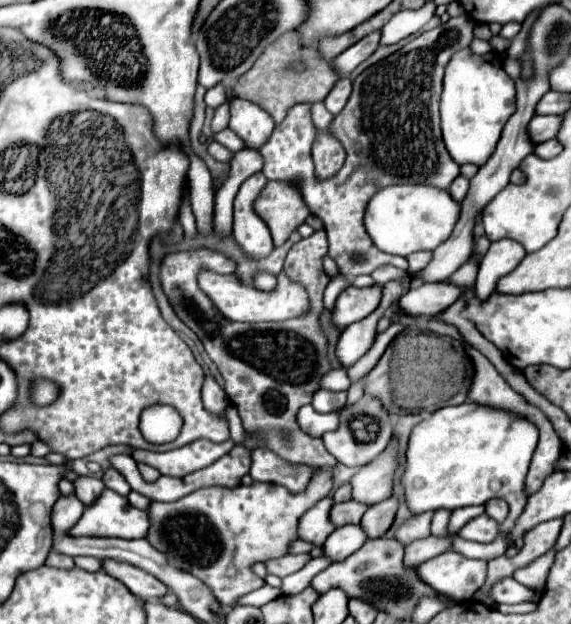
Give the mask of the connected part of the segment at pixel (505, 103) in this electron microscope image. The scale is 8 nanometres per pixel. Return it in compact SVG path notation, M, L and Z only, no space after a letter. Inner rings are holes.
M471 48L455 52L445 70L443 94L441 94L441 132L447 152L457 164L485 164L493 154L501 130L509 116L515 112L515 86L505 74L501 56L487 52L483 56L473 54Z

